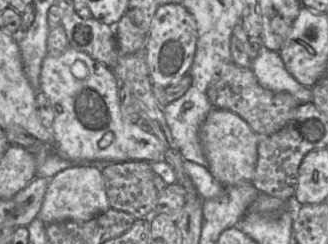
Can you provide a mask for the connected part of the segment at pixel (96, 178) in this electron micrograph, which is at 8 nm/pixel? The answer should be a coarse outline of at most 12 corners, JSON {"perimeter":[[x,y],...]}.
{"perimeter":[[101,169],[50,179],[37,218],[85,222],[109,208]]}

